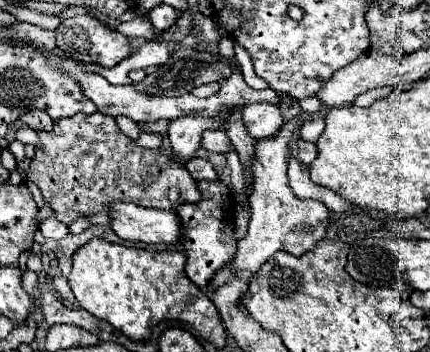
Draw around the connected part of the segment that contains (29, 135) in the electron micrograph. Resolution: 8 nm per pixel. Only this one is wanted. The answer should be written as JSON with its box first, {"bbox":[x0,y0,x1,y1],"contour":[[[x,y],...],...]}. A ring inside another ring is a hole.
{"bbox":[16,125,38,147],"contour":[[[24,125],[24,127],[20,127],[18,131],[16,131],[16,139],[18,141],[22,141],[24,145],[36,145],[38,147],[38,135],[36,135],[36,131],[34,129],[30,129],[28,125]]]}

